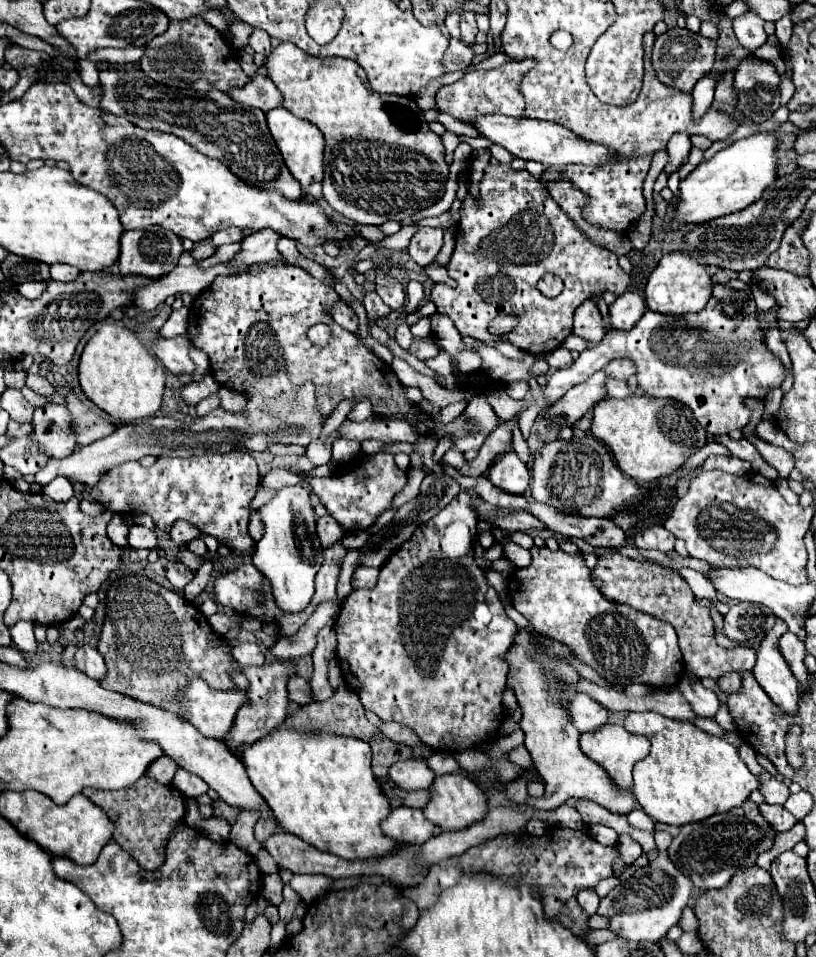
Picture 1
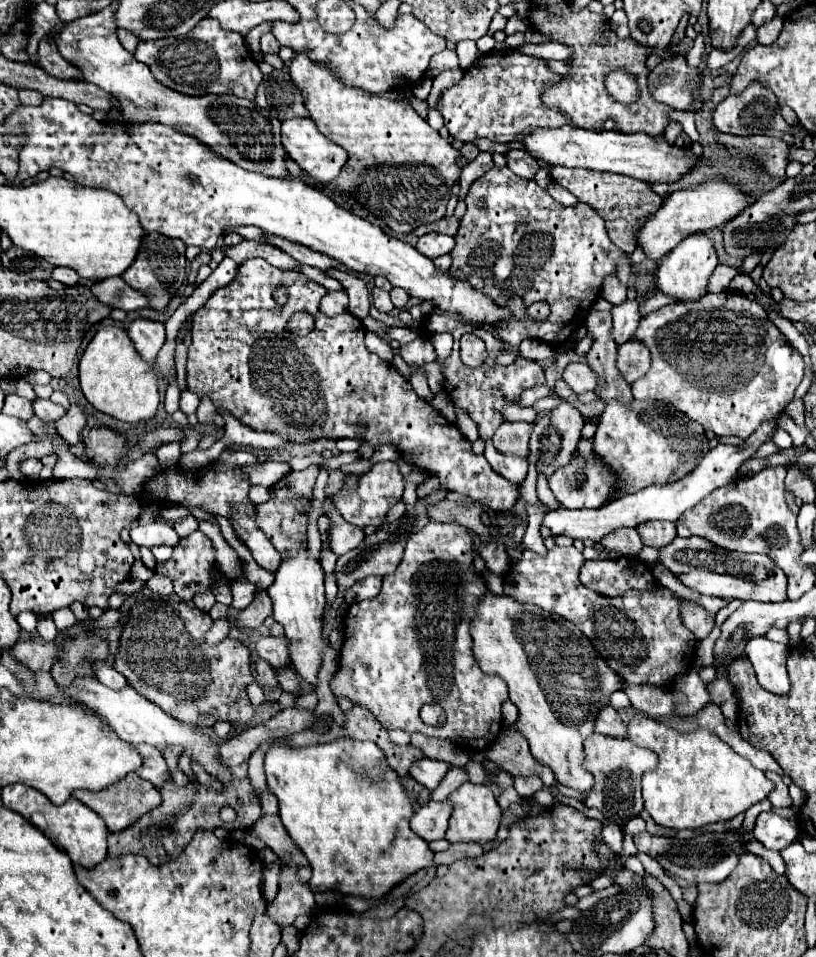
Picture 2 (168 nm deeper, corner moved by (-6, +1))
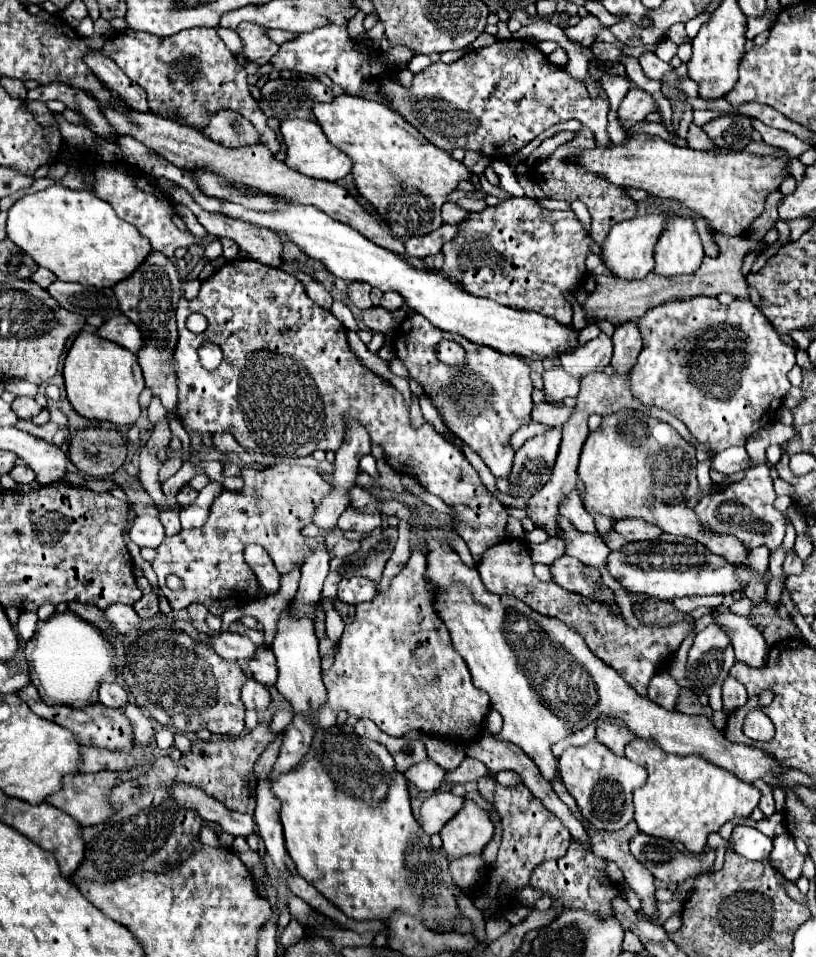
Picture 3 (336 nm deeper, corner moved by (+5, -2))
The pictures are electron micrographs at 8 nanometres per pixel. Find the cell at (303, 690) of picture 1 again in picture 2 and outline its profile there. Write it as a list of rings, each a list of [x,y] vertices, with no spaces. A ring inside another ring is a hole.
[[[286,667],[286,669],[278,669],[276,671],[276,677],[278,677],[278,683],[284,691],[288,693],[298,693],[300,691],[300,681],[298,681],[298,675],[292,667]]]

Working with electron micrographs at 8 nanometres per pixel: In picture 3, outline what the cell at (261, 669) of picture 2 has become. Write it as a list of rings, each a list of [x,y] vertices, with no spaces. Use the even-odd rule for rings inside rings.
[[[249,678],[241,688],[241,700],[247,708],[261,710],[269,706],[271,696],[269,696],[269,690],[261,682],[257,682],[255,678]]]

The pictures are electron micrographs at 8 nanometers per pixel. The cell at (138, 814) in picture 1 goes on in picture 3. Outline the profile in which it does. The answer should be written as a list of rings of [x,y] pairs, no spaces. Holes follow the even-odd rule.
[[[117,772],[65,776],[63,788],[51,794],[47,802],[65,810],[81,826],[95,826],[115,814],[115,808],[109,802],[109,792],[119,782],[121,778]]]

